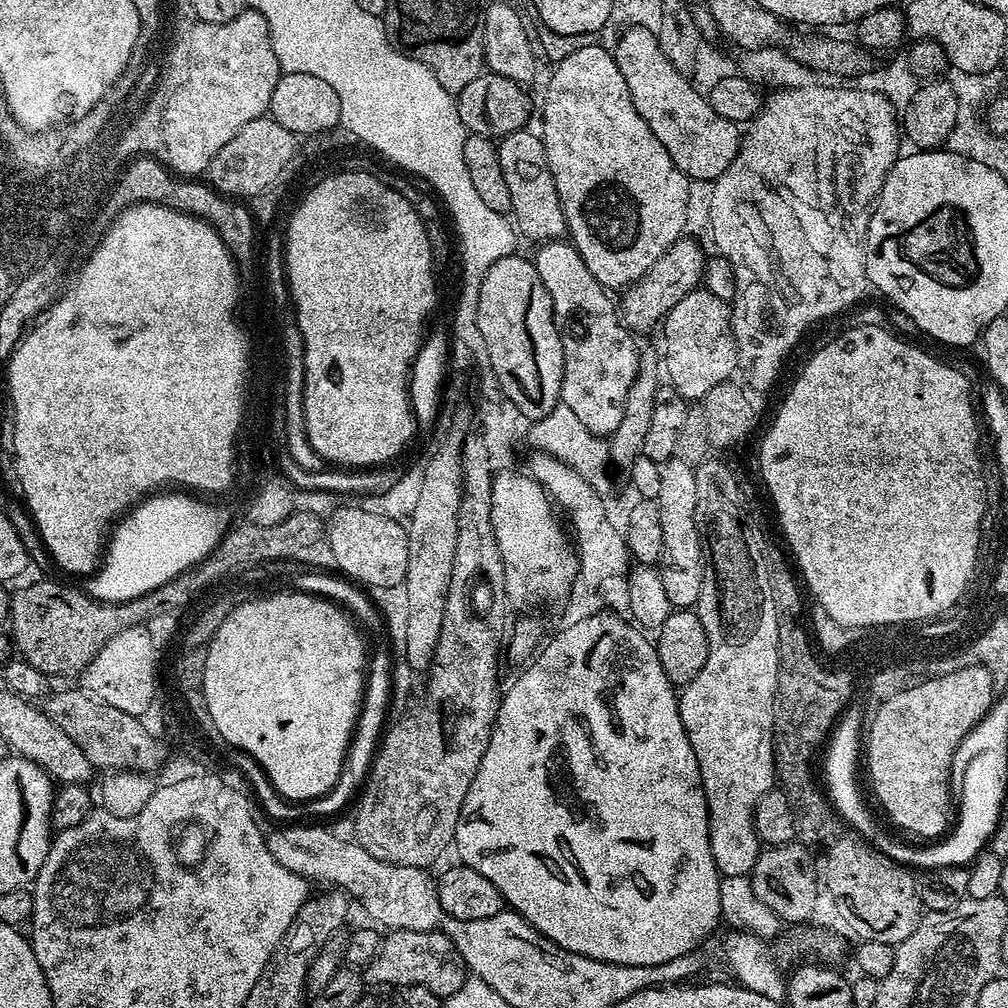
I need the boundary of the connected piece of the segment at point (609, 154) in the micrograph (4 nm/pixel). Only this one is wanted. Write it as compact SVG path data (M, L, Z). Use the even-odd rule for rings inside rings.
M594 45L584 50L575 51L570 57L557 63L552 69L552 81L548 84L548 93L544 96L544 130L542 137L545 144L546 158L549 160L550 173L553 174L554 185L557 186L558 198L561 200L561 208L565 212L565 222L567 224L567 235L570 237L571 244L576 247L578 254L582 254L582 262L598 278L598 282L603 288L609 290L623 290L629 284L642 278L670 246L674 246L676 240L685 235L684 227L688 224L688 187L690 181L687 176L674 166L670 154L666 154L666 146L654 138L654 130L646 126L642 114L634 110L630 90L626 86L626 78L622 78L622 70L618 70L618 62L611 51L606 47Z

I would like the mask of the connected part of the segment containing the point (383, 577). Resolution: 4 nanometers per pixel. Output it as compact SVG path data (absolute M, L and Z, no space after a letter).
M367 507L340 508L332 516L328 524L328 548L332 551L332 560L341 568L348 580L370 588L396 588L403 585L406 578L406 562L410 562L410 546L408 545L408 530L403 523L372 513Z

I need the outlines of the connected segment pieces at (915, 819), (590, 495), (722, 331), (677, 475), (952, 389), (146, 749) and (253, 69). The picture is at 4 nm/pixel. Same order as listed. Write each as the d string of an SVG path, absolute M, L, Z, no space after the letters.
M984 667L954 670L953 673L930 678L921 685L911 687L910 690L902 690L894 694L894 698L883 700L875 709L876 717L873 720L871 717L866 728L868 776L872 779L872 788L876 791L877 802L884 807L885 814L898 827L905 828L916 836L940 838L945 835L949 827L951 763L954 761L954 754L958 750L959 743L991 710L994 701L992 687L994 687L992 675Z
M541 450L535 451L530 460L530 474L543 486L551 499L561 508L566 508L570 514L577 552L578 574L565 599L564 612L558 622L560 628L570 629L585 618L590 618L602 610L598 596L602 584L614 578L625 579L632 570L632 557L628 549L627 539L610 522L604 504L605 499L599 492L578 474L576 470L556 457Z
M698 286L668 311L662 321L663 328L664 352L668 355L664 364L672 379L669 380L671 387L676 388L684 400L700 402L714 386L731 381L737 375L736 339L732 333L729 301L714 298L714 294Z
M673 458L660 465L660 473L662 483L655 501L662 514L664 554L658 561L658 569L673 609L688 610L698 602L704 581L704 541L696 525L696 469L685 460Z
M860 324L857 328L848 328L841 336L833 338L829 344L824 344L808 361L804 364L804 369L800 372L800 377L792 384L792 389L784 396L784 401L780 404L780 409L776 412L776 417L772 420L772 425L768 428L768 433L764 436L764 441L760 444L760 455L758 461L761 466L763 487L768 487L768 496L772 499L772 504L776 507L776 516L780 519L780 528L784 531L784 536L788 539L787 551L794 561L795 567L800 567L800 572L804 575L804 580L808 583L808 588L812 591L812 600L834 618L834 622L844 620L847 624L876 624L876 620L909 620L912 616L928 616L928 612L937 612L938 606L944 604L950 598L954 598L960 593L962 582L967 580L968 567L970 566L970 554L976 545L976 519L979 519L978 509L978 470L976 468L976 452L970 450L970 419L977 412L977 405L972 405L972 392L970 381L959 367L951 368L948 364L943 364L940 360L935 360L928 352L923 352L920 348L915 348L912 344L907 344L904 340L899 340L892 332L887 332L884 328L879 328L876 324Z
M83 689L62 690L55 694L51 693L43 703L43 710L56 726L61 727L74 744L82 750L82 754L93 766L93 769L104 769L104 772L113 771L136 771L145 774L155 773L155 769L165 763L165 745L147 730L139 717L128 715L119 708L114 708L98 698L88 695Z
M246 10L230 22L203 23L194 34L196 68L192 68L184 92L172 100L172 112L168 112L168 156L172 156L171 171L181 178L207 173L214 154L246 122L254 122L268 112L274 86L282 75L268 36L266 18L260 12Z

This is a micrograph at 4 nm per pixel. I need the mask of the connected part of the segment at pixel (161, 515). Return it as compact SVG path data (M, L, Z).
M152 494L139 501L111 529L102 563L87 581L86 592L93 600L123 604L124 601L155 593L155 588L163 584L171 585L177 577L211 555L224 533L229 531L227 514L212 504L195 500L200 499L195 495L156 495L160 494Z

